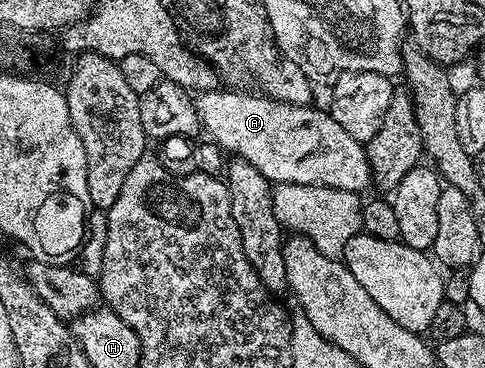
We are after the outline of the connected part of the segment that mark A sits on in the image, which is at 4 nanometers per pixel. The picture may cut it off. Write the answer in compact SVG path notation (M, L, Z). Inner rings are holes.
M227 89L231 91L198 92L195 108L199 114L199 121L204 132L208 131L210 138L223 148L224 152L232 153L238 158L249 161L253 169L260 171L273 185L297 183L303 186L319 184L332 187L335 190L345 190L363 193L368 186L372 186L371 170L367 161L367 148L358 143L337 121L333 121L330 110L318 111L315 105L302 107L292 103L282 103L276 99L268 99L262 93L246 95L243 89Z

